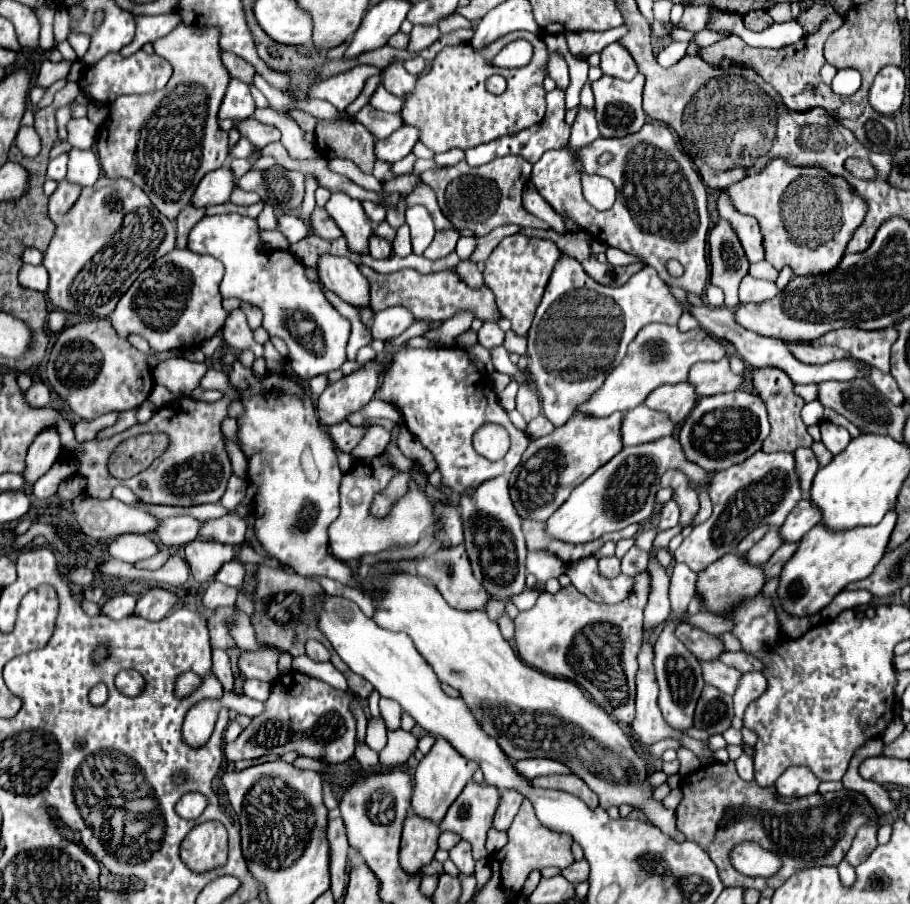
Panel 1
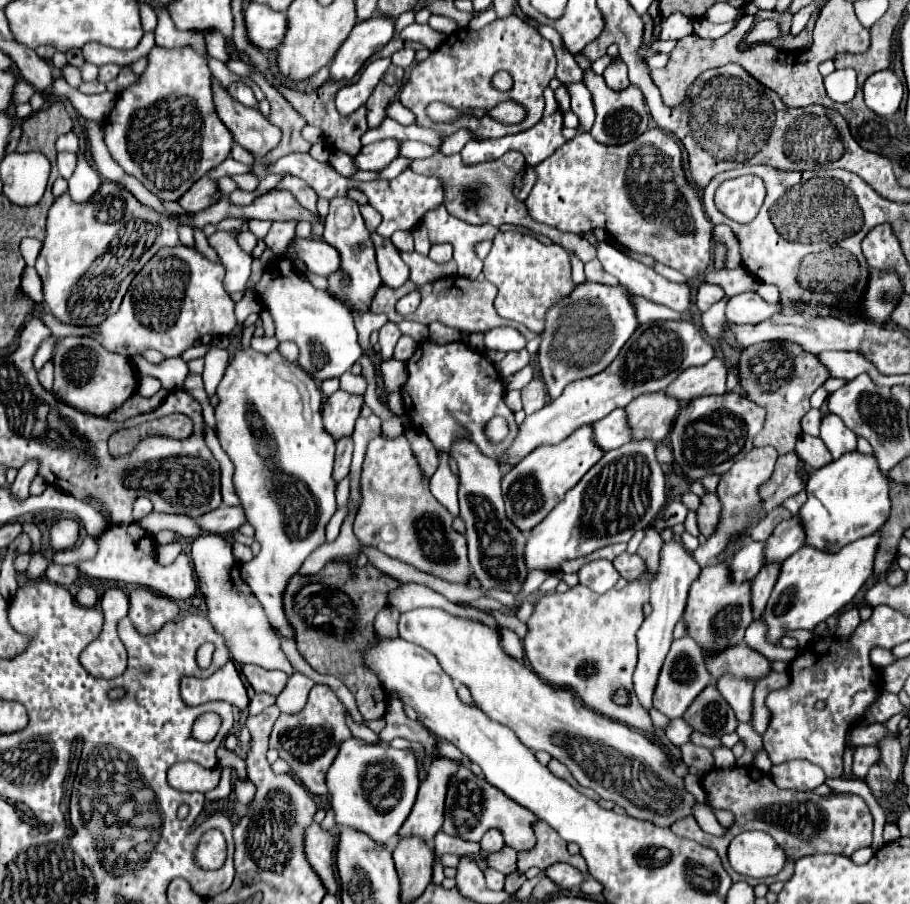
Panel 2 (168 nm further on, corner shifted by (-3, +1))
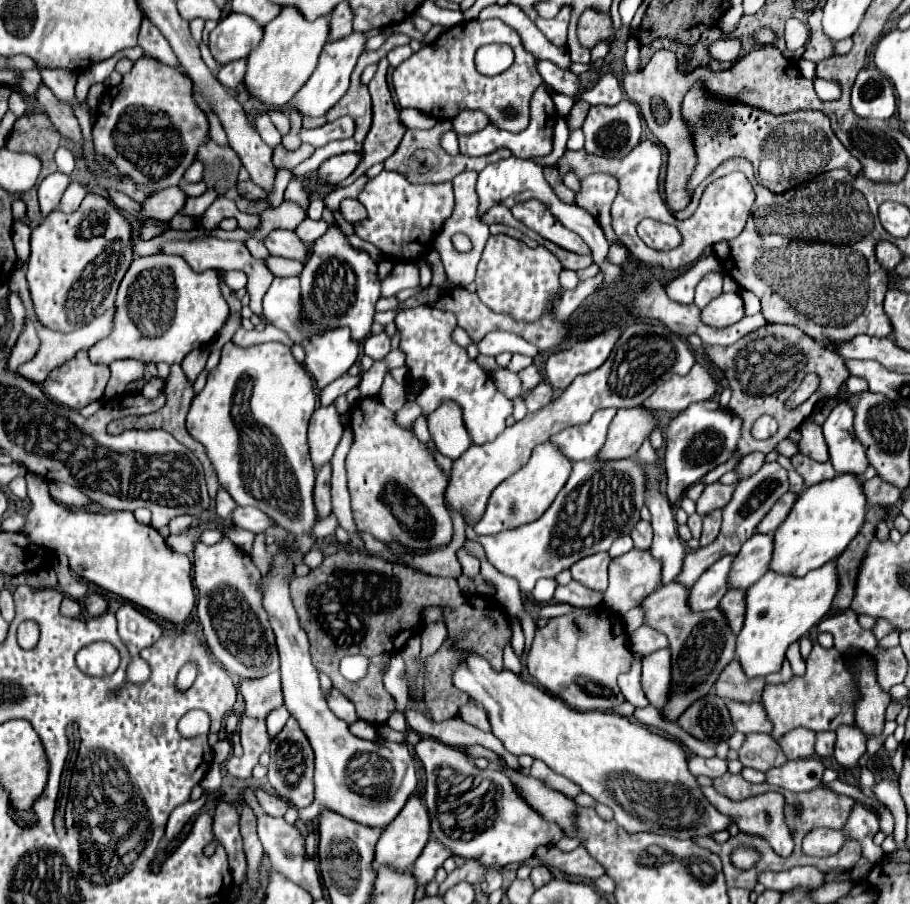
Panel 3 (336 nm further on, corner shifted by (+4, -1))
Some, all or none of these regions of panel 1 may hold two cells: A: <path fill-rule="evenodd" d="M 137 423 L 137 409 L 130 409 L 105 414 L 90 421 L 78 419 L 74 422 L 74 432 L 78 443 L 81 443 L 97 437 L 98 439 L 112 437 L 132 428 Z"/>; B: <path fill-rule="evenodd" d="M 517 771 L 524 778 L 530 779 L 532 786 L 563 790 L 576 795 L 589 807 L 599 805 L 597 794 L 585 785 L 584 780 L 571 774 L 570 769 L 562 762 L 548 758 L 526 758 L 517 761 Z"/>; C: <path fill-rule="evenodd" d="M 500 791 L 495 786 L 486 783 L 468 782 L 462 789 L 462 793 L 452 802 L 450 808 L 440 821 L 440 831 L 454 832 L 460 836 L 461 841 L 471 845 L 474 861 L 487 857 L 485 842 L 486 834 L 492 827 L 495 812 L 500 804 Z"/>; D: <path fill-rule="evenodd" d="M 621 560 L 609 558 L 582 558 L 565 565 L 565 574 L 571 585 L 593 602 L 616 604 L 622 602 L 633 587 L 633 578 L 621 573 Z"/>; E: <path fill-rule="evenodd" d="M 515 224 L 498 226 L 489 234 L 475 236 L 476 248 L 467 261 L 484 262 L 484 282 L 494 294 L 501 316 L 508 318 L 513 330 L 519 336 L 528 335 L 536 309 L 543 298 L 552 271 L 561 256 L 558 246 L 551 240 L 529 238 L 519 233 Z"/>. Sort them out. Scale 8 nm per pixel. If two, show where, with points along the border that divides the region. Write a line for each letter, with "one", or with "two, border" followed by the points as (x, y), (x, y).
A: two, border (118, 413), (116, 421), (107, 428), (104, 428), (97, 436)
B: two, border (570, 773), (544, 774), (536, 776), (531, 781)
C: one
D: two, border (598, 560), (597, 566), (604, 576), (613, 577), (621, 573)
E: two, border (518, 233), (507, 235), (493, 249), (484, 262)

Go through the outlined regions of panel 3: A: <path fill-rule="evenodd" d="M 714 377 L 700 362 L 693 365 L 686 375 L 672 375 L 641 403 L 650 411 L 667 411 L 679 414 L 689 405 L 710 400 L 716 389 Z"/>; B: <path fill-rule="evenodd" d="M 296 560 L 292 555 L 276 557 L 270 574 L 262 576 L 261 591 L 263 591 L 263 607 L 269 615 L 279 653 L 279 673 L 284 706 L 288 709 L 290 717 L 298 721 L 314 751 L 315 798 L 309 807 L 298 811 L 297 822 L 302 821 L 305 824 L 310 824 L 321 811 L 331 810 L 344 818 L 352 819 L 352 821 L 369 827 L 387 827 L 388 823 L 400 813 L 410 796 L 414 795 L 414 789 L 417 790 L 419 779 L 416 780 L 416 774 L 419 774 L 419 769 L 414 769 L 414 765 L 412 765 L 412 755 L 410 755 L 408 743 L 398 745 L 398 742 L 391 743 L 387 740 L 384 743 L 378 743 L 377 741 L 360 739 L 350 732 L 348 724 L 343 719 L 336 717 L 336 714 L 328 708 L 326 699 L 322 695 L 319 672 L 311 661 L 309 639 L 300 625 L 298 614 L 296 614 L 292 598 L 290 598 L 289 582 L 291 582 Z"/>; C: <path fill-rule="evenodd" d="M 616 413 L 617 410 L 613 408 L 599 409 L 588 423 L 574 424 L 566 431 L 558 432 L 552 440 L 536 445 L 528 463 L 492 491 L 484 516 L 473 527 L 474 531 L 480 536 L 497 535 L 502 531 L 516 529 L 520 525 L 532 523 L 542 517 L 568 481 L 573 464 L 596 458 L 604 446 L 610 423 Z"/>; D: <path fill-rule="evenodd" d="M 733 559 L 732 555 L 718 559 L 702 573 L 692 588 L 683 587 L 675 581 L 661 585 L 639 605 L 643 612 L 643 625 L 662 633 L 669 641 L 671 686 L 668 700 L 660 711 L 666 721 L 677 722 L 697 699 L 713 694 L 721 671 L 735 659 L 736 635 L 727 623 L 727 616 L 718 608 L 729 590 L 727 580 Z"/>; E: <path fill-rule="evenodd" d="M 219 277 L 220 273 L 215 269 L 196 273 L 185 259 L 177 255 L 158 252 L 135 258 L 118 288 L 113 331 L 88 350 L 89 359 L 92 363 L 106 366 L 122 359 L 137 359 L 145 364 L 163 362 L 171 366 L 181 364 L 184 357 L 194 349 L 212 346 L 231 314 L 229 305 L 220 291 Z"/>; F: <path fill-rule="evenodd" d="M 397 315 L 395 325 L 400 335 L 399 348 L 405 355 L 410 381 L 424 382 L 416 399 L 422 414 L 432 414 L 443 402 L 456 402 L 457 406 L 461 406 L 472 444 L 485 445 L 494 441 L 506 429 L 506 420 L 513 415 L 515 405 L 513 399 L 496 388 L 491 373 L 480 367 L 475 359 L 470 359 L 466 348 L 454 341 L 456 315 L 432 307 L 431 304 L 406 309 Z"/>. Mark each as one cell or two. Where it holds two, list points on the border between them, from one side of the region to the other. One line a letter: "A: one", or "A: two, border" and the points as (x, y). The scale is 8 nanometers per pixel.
A: one
B: one
C: two, border (552, 440), (552, 443), (573, 463)
D: two, border (690, 588), (687, 593), (687, 605), (693, 611), (699, 612), (701, 610), (717, 608)
E: one
F: one

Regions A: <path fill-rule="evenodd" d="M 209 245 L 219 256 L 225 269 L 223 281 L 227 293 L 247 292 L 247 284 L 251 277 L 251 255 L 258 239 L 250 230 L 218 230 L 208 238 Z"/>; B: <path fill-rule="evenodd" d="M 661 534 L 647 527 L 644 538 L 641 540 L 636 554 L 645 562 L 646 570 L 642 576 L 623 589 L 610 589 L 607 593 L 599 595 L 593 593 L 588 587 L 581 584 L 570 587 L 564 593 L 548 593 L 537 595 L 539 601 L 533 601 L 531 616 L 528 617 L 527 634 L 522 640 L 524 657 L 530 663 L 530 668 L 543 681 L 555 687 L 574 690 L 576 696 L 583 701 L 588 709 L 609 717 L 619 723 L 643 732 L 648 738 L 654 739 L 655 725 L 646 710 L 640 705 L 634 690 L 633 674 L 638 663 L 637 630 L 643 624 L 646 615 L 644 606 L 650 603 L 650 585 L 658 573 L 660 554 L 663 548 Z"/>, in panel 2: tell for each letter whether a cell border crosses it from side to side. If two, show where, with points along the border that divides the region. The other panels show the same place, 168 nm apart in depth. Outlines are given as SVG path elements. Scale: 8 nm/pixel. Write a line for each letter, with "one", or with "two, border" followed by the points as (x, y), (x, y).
A: two, border (240, 232), (237, 235), (238, 244), (246, 252), (250, 253)
B: one

